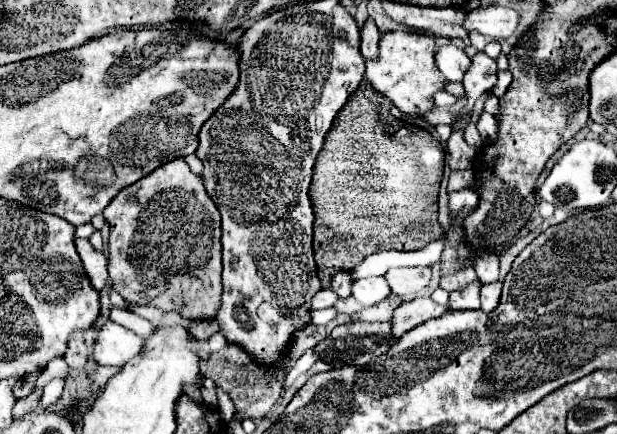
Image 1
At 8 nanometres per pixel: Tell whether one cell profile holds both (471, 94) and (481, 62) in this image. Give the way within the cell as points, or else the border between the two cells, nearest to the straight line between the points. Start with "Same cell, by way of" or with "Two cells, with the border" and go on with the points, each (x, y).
Same cell, by way of (477, 89)

